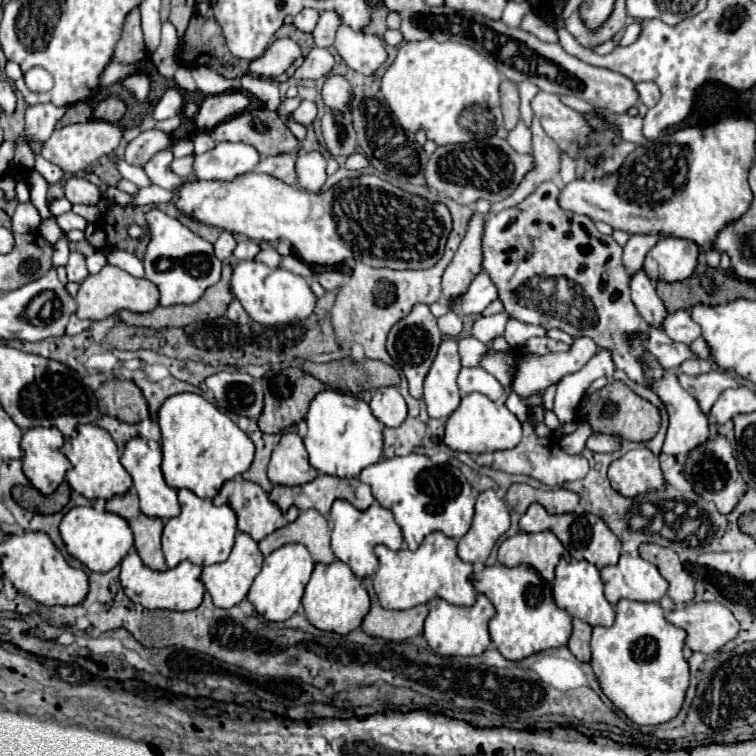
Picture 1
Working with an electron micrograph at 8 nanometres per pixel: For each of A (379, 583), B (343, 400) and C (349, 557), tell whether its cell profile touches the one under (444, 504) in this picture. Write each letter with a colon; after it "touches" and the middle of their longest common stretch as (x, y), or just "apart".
A: touches (427, 535)
B: touches (369, 465)
C: touches (394, 519)

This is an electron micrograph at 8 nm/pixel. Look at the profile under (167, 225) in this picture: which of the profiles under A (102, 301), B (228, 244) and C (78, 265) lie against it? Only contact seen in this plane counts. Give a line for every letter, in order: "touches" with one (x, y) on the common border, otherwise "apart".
A: touches (156, 287)
B: touches (215, 255)
C: apart

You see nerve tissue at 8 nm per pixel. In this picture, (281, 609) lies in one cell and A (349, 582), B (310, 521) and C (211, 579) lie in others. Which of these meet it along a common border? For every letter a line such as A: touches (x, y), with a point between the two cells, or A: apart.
A: touches (306, 585)
B: touches (294, 543)
C: touches (255, 577)

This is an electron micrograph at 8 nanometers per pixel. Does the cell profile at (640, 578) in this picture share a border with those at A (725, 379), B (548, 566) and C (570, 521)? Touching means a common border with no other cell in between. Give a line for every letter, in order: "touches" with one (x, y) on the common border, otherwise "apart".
A: apart
B: apart
C: touches (612, 564)

